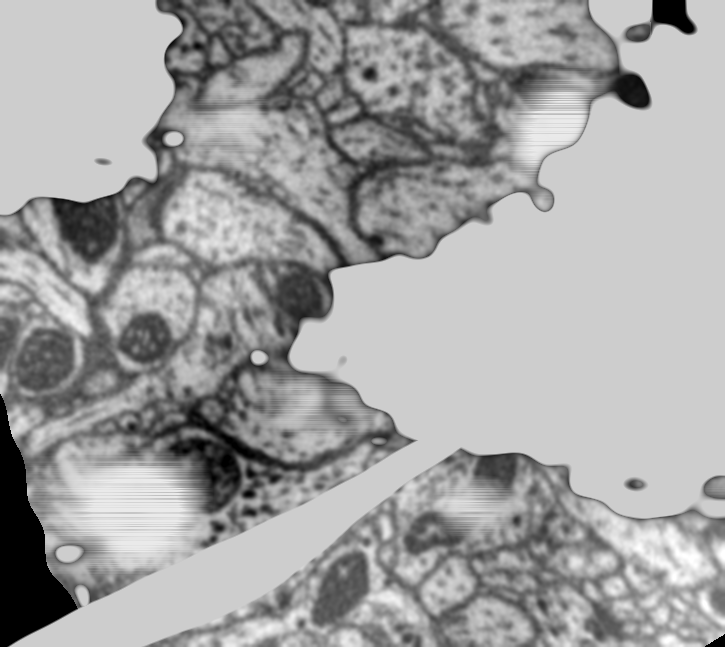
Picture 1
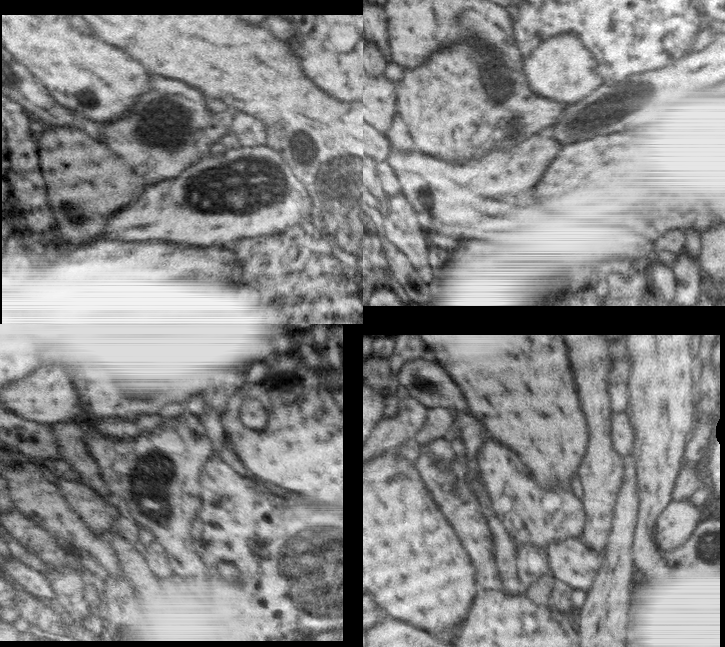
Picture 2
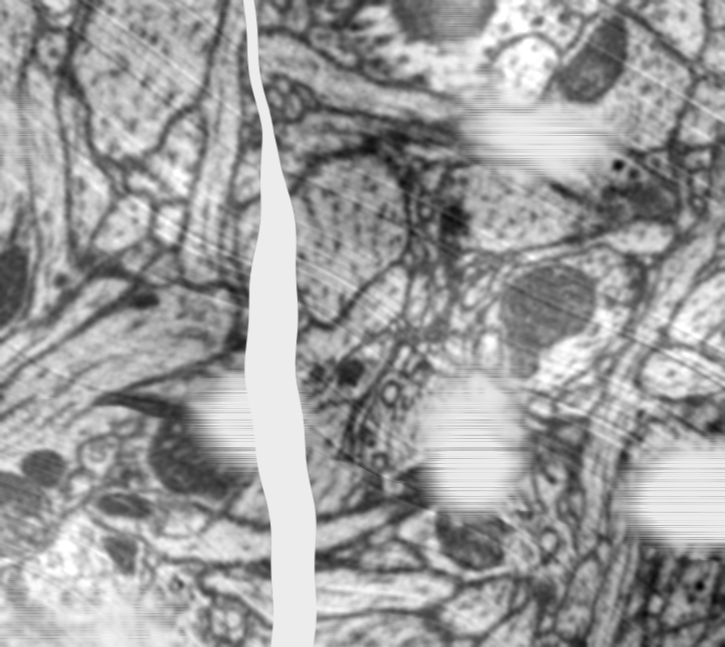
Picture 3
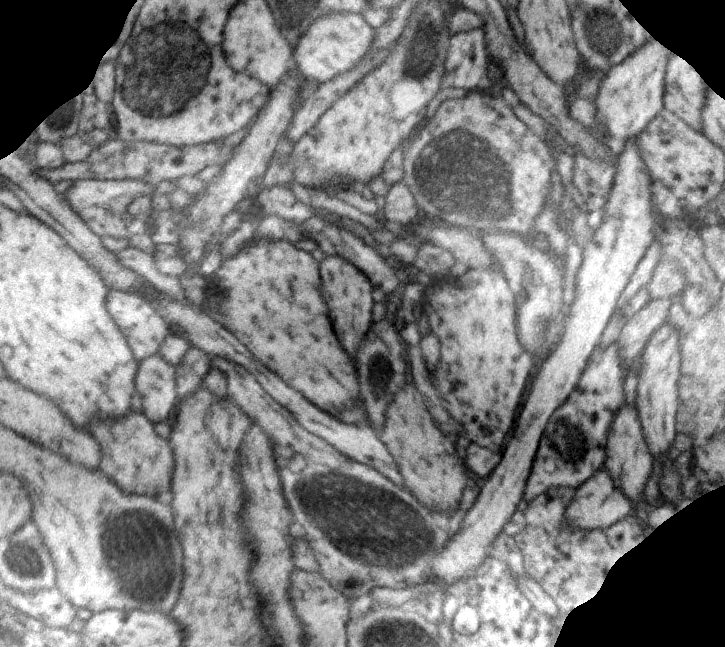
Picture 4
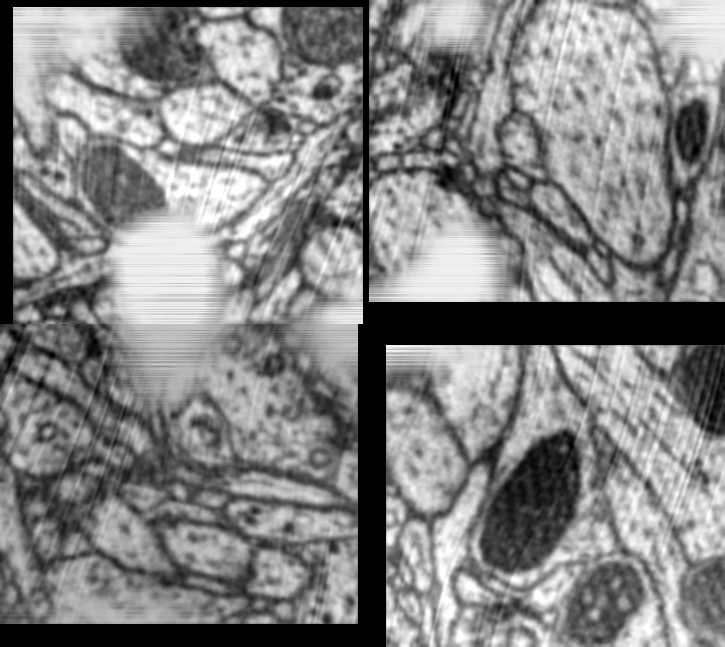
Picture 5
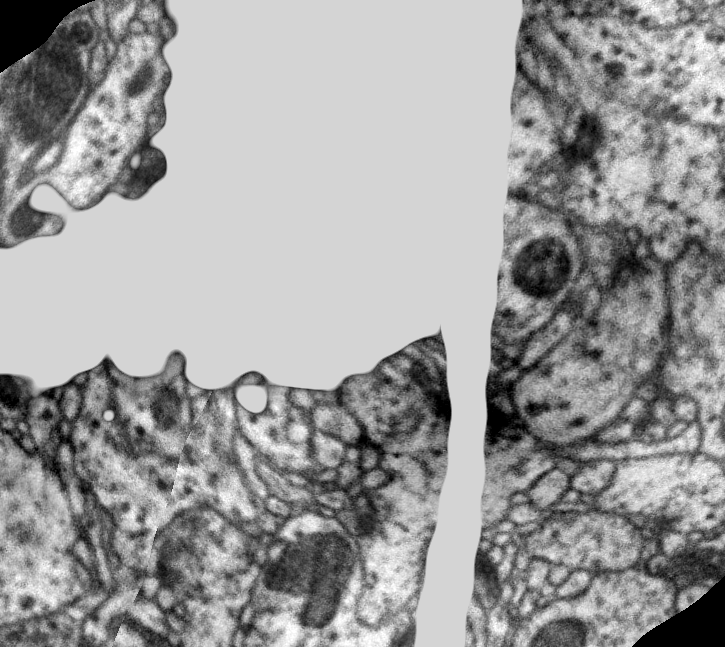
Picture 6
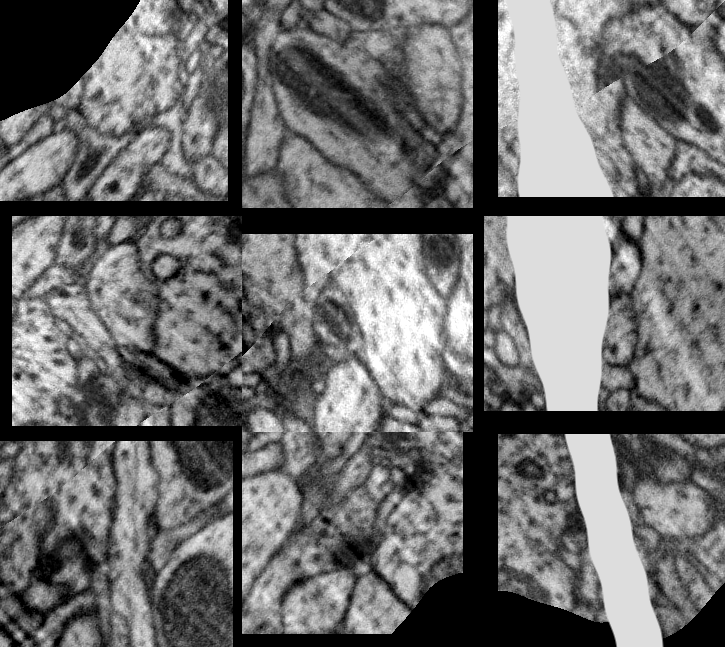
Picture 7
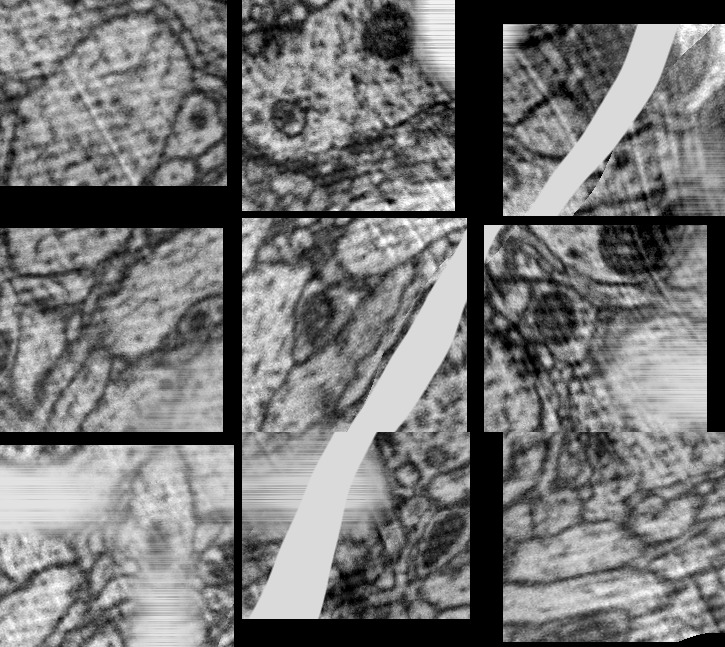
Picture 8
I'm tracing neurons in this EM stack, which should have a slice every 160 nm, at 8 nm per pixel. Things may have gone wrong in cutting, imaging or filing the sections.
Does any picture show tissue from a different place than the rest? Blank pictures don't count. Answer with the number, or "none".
6

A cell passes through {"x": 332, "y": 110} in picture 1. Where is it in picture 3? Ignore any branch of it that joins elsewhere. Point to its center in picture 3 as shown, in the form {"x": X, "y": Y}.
{"x": 167, "y": 224}

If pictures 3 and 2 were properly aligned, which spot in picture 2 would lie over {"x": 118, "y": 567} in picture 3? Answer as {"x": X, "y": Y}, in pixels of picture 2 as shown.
{"x": 264, "y": 264}

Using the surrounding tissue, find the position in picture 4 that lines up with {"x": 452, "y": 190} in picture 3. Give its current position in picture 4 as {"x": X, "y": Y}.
{"x": 301, "y": 180}

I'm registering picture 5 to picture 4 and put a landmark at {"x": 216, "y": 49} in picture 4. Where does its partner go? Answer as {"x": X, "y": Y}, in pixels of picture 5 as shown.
{"x": 287, "y": 51}

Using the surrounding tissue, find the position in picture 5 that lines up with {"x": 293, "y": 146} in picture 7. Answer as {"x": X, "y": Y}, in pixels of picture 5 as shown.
{"x": 473, "y": 494}

